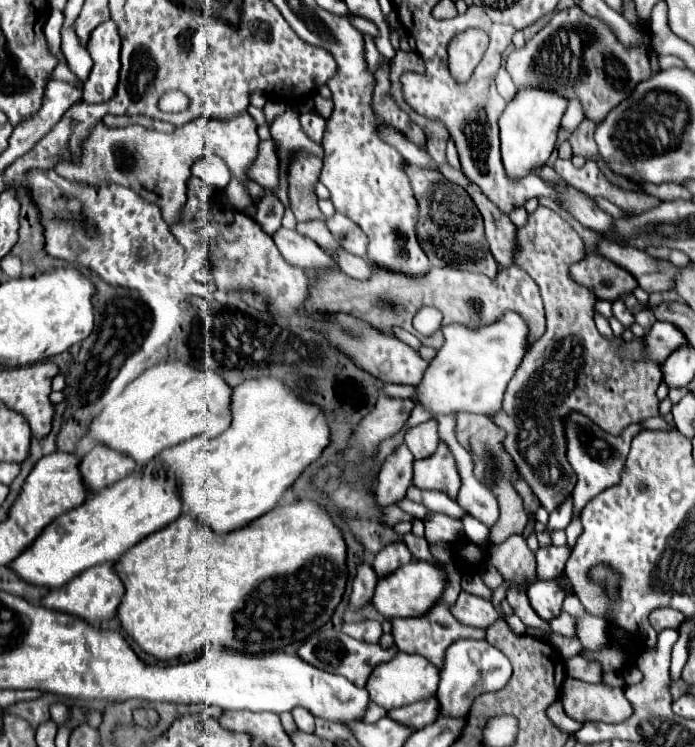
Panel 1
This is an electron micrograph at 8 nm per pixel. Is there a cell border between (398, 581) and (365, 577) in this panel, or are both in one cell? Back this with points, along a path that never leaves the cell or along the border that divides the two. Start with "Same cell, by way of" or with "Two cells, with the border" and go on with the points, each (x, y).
Two cells, with the border (372, 603), (378, 579)

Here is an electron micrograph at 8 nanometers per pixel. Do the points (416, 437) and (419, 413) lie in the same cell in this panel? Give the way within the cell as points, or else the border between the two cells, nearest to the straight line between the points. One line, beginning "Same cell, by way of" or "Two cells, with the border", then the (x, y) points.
Two cells, with the border (410, 427), (415, 427), (419, 424), (429, 422), (429, 420), (436, 419)

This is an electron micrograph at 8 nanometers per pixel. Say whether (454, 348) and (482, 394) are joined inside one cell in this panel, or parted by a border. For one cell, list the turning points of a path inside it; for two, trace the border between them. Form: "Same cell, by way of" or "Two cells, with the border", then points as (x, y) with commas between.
Same cell, by way of (473, 371)

